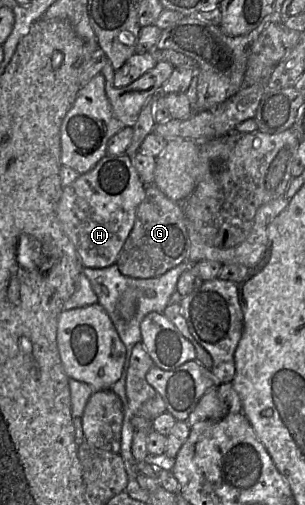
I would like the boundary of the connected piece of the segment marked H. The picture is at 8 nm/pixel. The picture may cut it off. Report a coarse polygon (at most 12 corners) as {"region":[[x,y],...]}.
{"region":[[105,155],[63,187],[57,218],[84,267],[116,263],[145,186]]}

